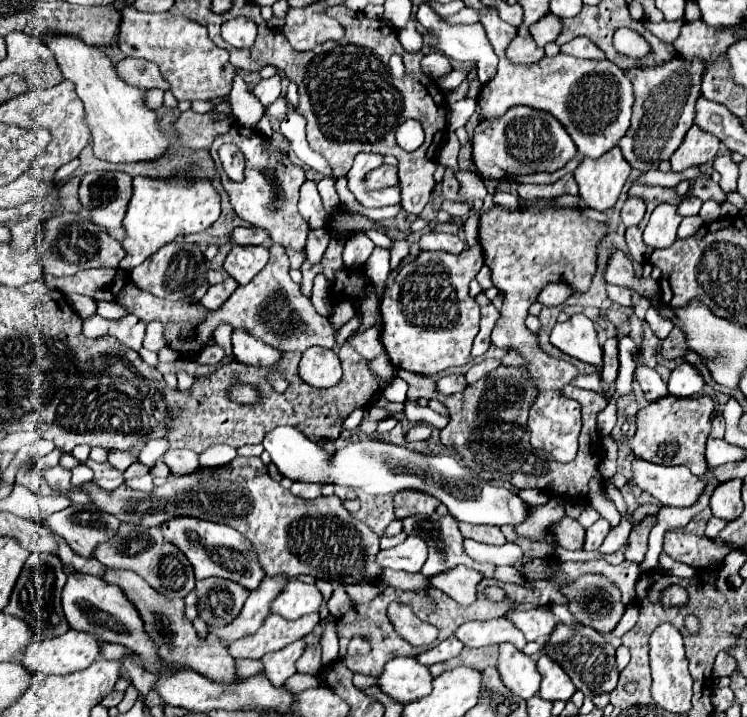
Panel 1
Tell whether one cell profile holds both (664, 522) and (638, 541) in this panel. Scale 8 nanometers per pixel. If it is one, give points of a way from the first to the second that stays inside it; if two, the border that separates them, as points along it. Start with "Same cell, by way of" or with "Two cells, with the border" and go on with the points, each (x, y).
Two cells, with the border (639, 564), (642, 563), (642, 561), (645, 559), (648, 550), (649, 534), (652, 530), (652, 527), (654, 527), (655, 525), (654, 517)

